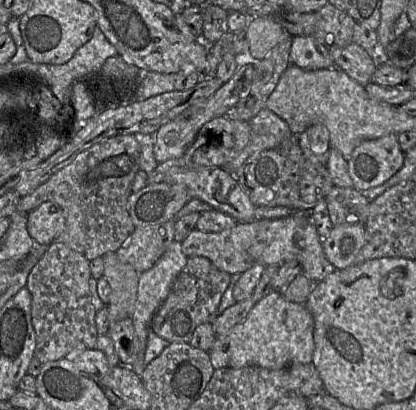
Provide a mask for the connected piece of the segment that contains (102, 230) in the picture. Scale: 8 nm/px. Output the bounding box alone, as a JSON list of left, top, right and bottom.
[18,134,140,261]

